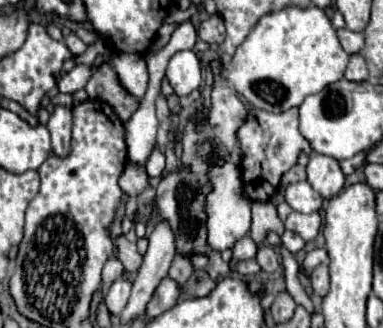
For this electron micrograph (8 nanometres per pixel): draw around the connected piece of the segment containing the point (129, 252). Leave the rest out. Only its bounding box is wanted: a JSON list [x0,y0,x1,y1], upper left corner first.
[116,237,142,273]

